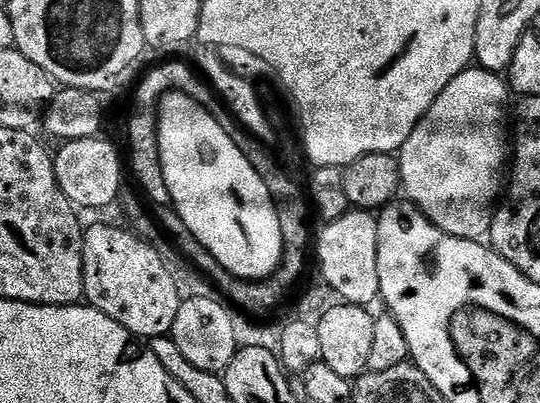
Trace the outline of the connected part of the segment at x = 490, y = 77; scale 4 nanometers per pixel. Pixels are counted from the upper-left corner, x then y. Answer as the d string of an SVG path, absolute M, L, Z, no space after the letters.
M477 66L465 68L448 82L448 86L444 86L444 90L440 90L440 98L432 102L428 114L420 118L416 130L408 134L408 142L404 142L397 153L405 199L421 210L437 228L461 240L481 241L490 234L496 201L503 191L504 173L508 168L506 103L510 100L509 95L507 81L499 73Z

